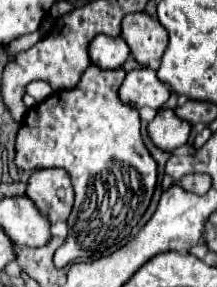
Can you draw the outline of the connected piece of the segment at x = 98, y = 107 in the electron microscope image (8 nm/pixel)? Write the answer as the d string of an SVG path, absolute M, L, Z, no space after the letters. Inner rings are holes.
M92 64L74 88L54 92L44 102L30 108L16 134L18 168L64 168L72 178L76 200L68 218L68 238L54 254L56 268L64 268L74 258L98 258L116 246L122 246L152 200L156 188L156 162L142 142L138 110L124 106L118 98L118 88L124 76L126 72L122 68L100 70ZM128 196L130 202L126 204L124 198Z

